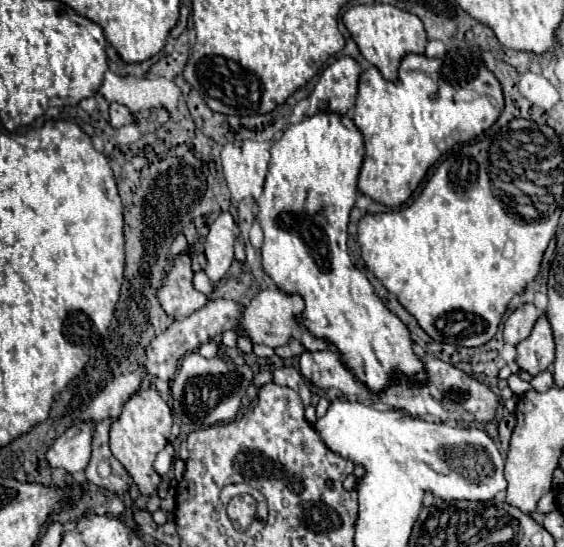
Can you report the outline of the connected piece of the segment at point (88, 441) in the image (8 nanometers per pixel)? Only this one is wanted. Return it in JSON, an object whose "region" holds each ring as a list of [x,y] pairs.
{"region":[[[92,421],[74,423],[48,449],[48,453],[46,453],[48,463],[52,467],[66,469],[72,475],[78,471],[84,471],[90,461],[90,453],[92,453],[92,435],[94,435]]]}

